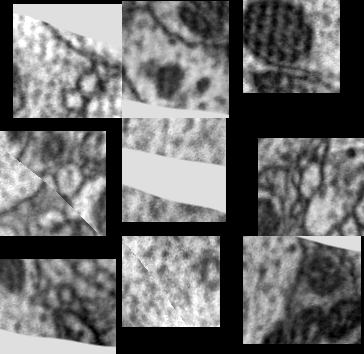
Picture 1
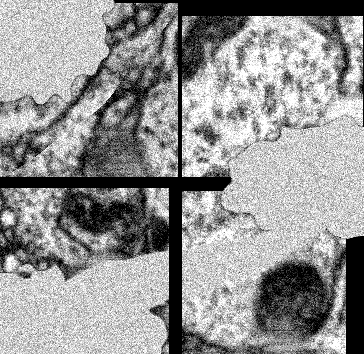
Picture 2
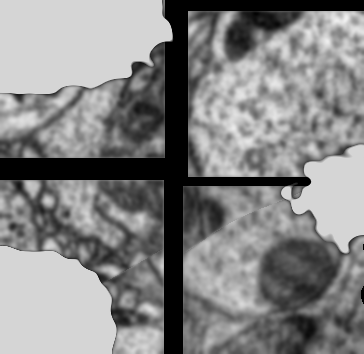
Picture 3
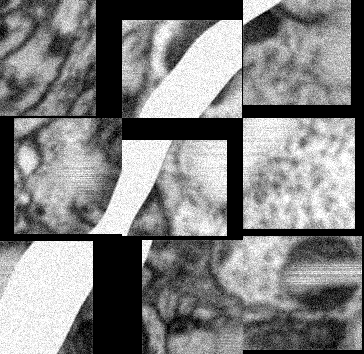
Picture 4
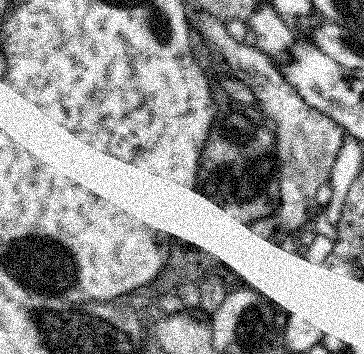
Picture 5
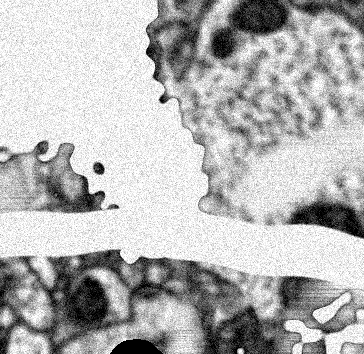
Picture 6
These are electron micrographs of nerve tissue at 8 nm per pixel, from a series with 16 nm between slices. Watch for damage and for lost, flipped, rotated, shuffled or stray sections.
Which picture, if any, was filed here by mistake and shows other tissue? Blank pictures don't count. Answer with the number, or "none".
none

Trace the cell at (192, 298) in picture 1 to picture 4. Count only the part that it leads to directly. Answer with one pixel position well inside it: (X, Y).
(272, 157)

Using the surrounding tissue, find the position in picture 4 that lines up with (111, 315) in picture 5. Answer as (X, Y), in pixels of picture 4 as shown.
(243, 320)

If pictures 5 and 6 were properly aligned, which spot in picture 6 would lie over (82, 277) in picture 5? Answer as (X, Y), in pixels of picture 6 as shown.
(279, 299)

